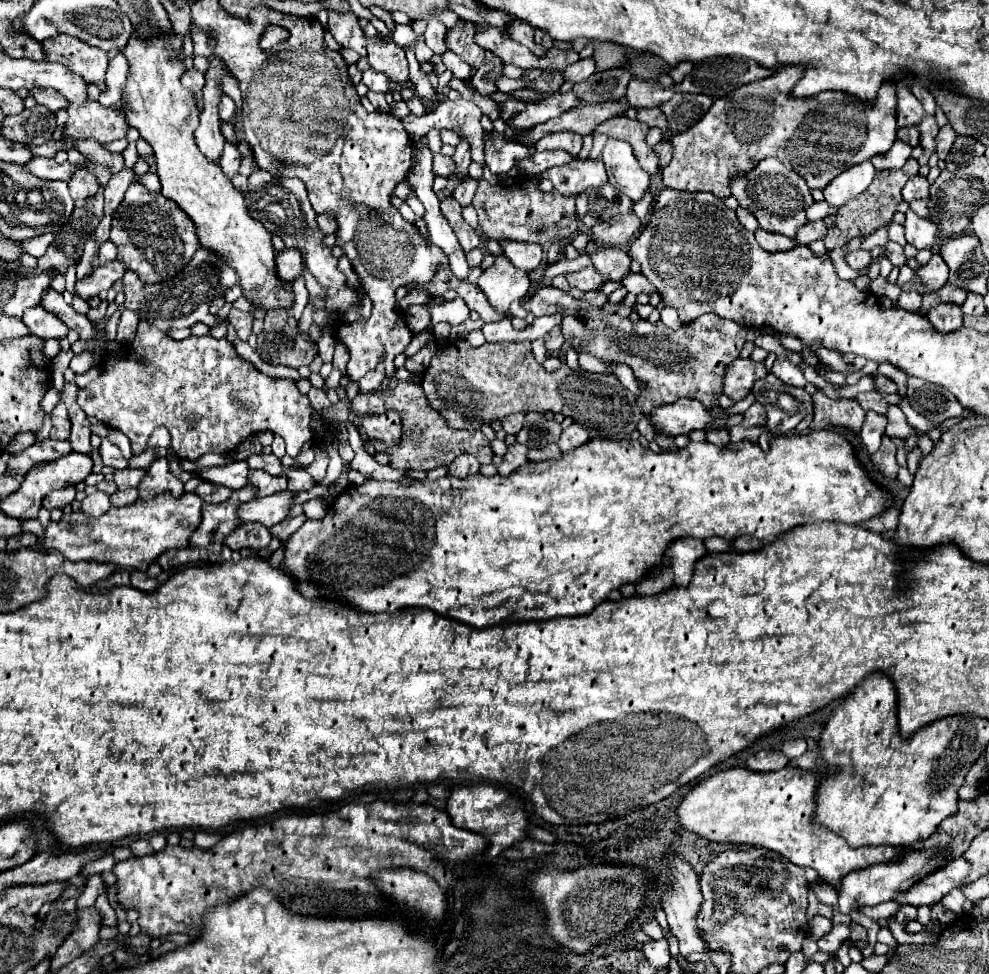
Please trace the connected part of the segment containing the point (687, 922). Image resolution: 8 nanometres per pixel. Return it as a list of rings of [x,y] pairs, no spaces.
[[[670,856],[670,868],[672,868],[672,880],[668,880],[670,884],[670,892],[662,896],[662,908],[668,916],[668,924],[672,934],[678,938],[680,942],[680,954],[686,958],[688,954],[700,952],[700,954],[708,954],[710,948],[706,944],[706,940],[700,934],[700,926],[698,926],[698,914],[700,914],[700,906],[702,906],[702,894],[700,894],[700,886],[698,886],[698,876],[694,874],[694,870],[682,862],[680,858]]]

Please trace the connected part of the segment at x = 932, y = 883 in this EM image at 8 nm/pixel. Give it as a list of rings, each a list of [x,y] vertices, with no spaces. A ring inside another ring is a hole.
[[[962,856],[952,860],[950,864],[938,868],[934,874],[926,876],[924,880],[920,880],[918,884],[914,884],[906,894],[900,894],[896,898],[896,902],[900,904],[912,904],[916,908],[928,904],[938,904],[942,900],[942,896],[946,896],[950,890],[958,888],[966,876],[970,874],[972,864],[968,860],[964,860]]]

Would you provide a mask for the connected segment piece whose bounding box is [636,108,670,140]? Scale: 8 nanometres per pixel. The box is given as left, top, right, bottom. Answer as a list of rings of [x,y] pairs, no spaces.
[[[640,108],[638,116],[640,122],[646,122],[648,126],[658,126],[662,130],[664,140],[670,140],[670,132],[668,132],[668,120],[666,116],[660,112],[660,108]]]

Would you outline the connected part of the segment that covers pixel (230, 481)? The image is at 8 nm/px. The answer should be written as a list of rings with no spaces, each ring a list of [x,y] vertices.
[[[232,462],[226,466],[214,466],[214,468],[200,470],[198,476],[206,482],[224,484],[224,486],[236,490],[236,488],[244,488],[248,484],[250,472],[252,472],[252,468],[248,466],[248,462]]]

